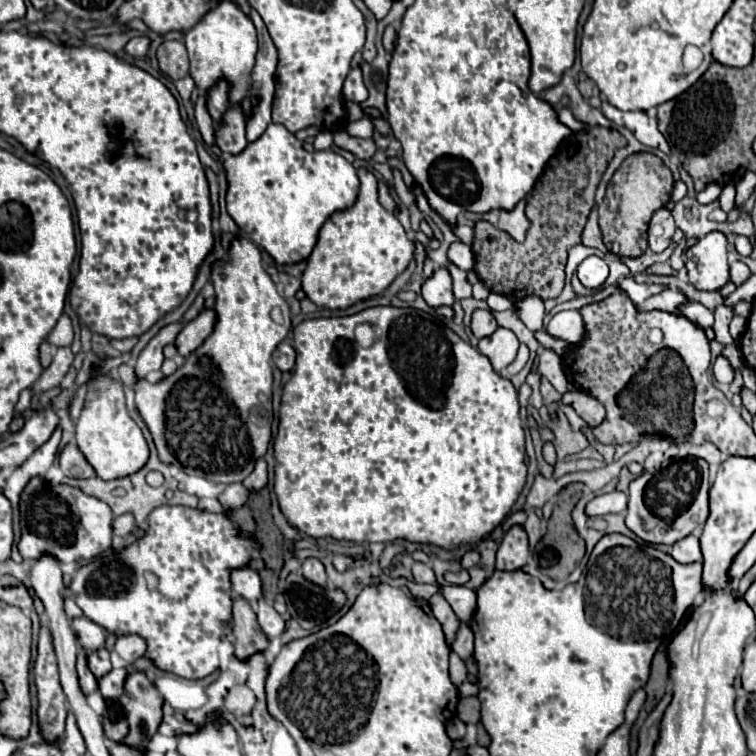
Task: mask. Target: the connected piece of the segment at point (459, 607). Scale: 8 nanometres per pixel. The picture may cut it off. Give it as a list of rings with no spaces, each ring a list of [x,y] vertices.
[[[442,586],[442,594],[448,598],[448,602],[452,604],[454,614],[462,620],[468,622],[474,616],[476,610],[476,594],[474,590],[466,588],[466,586]]]

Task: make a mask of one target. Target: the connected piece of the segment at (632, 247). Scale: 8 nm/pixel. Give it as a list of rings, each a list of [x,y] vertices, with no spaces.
[[[634,154],[628,160],[624,160],[624,164],[618,168],[618,172],[614,174],[606,198],[604,202],[598,206],[600,212],[600,230],[602,230],[602,238],[606,248],[612,252],[612,246],[616,250],[618,256],[640,256],[646,250],[646,230],[648,230],[648,222],[652,218],[652,214],[666,206],[666,202],[670,200],[670,192],[672,192],[674,180],[672,180],[672,172],[662,164],[662,160],[654,154]]]

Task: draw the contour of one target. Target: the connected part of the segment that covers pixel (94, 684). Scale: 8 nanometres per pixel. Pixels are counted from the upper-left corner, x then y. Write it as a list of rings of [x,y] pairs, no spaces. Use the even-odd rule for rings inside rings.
[[[80,650],[80,654],[78,654],[76,670],[78,670],[78,684],[82,686],[82,692],[84,692],[86,696],[98,692],[98,680],[96,680],[96,676],[88,670],[88,666],[86,666],[86,652],[84,652],[84,650]]]

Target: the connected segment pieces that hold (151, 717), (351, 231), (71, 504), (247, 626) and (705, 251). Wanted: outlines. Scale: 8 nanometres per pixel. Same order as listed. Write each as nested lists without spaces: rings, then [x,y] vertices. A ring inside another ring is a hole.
[[[142,672],[128,676],[126,694],[130,698],[126,704],[130,732],[124,742],[126,746],[138,746],[138,750],[146,750],[158,732],[158,726],[162,724],[162,696]]]
[[[360,168],[358,178],[360,178],[360,192],[358,192],[356,204],[342,212],[334,212],[324,222],[324,226],[318,232],[318,242],[308,258],[308,266],[302,274],[302,290],[306,292],[306,296],[316,306],[330,308],[330,310],[346,310],[354,306],[356,302],[380,296],[396,280],[396,276],[402,274],[408,268],[408,264],[414,260],[414,240],[408,238],[398,218],[392,212],[384,210],[378,202],[376,176],[368,172],[366,168]]]
[[[32,478],[20,498],[22,538],[18,542],[18,550],[24,560],[38,560],[44,554],[54,556],[62,564],[92,560],[110,548],[112,518],[112,510],[102,500],[68,484],[52,486],[44,478]]]
[[[234,598],[232,634],[236,638],[236,642],[234,642],[236,656],[242,658],[242,662],[246,662],[246,658],[250,658],[250,654],[266,652],[266,648],[268,648],[268,638],[266,638],[266,634],[262,634],[256,612],[252,608],[254,606],[250,602],[246,602],[244,598]]]
[[[710,232],[686,252],[686,270],[698,290],[720,290],[728,282],[726,236]]]

